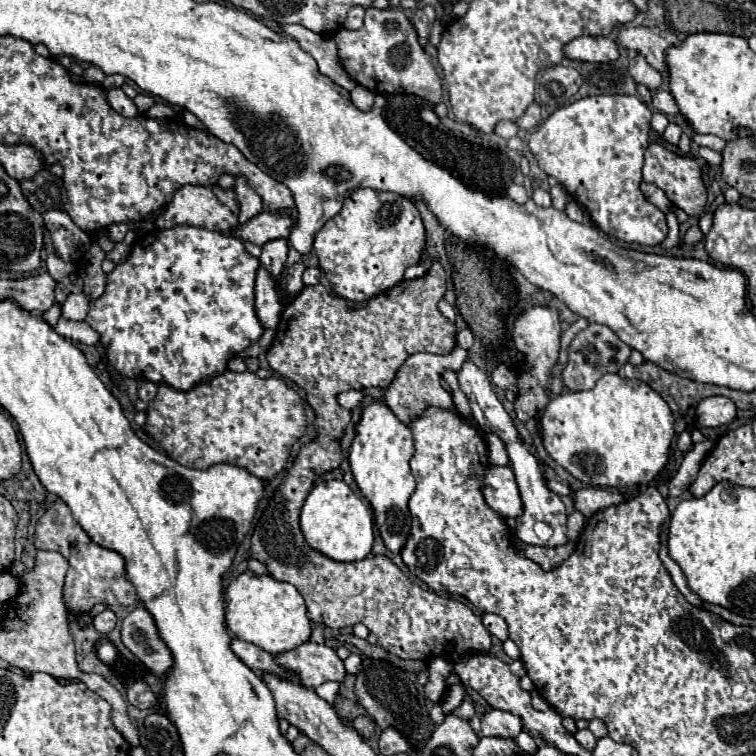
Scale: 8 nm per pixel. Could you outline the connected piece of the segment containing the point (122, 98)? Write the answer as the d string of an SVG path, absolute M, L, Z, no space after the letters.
M109 88L109 90L105 90L105 94L107 94L107 100L109 100L109 106L115 112L119 112L123 116L137 116L139 114L133 100L127 98L121 88Z

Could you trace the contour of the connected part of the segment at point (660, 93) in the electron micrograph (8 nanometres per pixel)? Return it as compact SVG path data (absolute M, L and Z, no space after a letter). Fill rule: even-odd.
M657 90L653 92L653 108L663 114L677 114L677 102L669 90Z

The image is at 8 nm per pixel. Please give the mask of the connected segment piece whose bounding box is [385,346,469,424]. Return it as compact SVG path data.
M455 346L445 356L437 356L437 354L413 354L413 356L409 356L401 364L401 368L397 370L395 380L385 388L385 402L387 402L387 406L405 424L409 424L415 416L419 416L425 410L425 406L437 406L437 408L451 408L453 410L455 404L451 400L451 394L439 384L439 376L447 368L451 368L451 370L457 372L461 368L461 364L465 362L467 354L469 352L465 348Z

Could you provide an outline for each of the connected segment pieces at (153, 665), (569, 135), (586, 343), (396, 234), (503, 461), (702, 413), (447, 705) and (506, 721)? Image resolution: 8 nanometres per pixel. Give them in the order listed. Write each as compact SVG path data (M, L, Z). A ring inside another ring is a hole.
M137 606L125 616L121 624L121 640L155 676L165 678L173 668L173 654L161 640L155 620L145 606Z
M587 96L557 108L529 138L539 168L555 176L583 204L593 222L609 236L645 246L667 238L665 214L639 190L643 154L649 146L651 110L637 96Z
M589 324L573 338L569 346L569 360L567 366L563 368L563 384L569 390L589 390L603 374L619 372L619 368L629 360L629 354L631 348L625 342L621 342L607 326Z
M357 188L345 198L343 208L337 216L325 222L325 226L315 236L315 254L319 258L319 268L325 272L333 290L347 300L365 302L373 294L381 294L403 280L403 272L413 266L425 246L425 228L421 214L413 200L395 192L377 192L371 188Z
M487 434L487 444L489 444L489 462L497 466L509 466L509 456L505 452L503 442L495 434Z
M711 396L705 398L699 406L697 406L697 424L699 426L723 426L735 420L737 408L735 402L727 396Z
M453 684L453 686L449 686L449 688L445 690L443 700L441 700L443 712L449 714L449 712L453 712L455 708L459 708L461 702L463 702L463 698L465 698L465 686L463 686L463 684Z
M491 710L483 716L481 722L481 734L483 736L501 736L501 738L517 738L523 730L521 718L513 716L511 712L503 710Z

